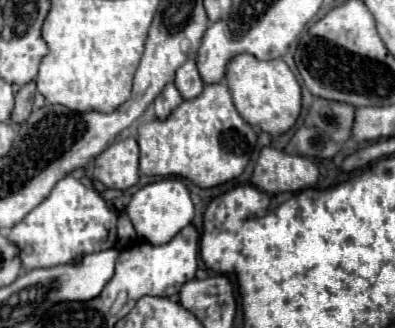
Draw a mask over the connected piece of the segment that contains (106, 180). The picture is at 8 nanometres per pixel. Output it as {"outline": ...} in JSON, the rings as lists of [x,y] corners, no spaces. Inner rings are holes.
{"outline":[[[120,138],[94,160],[94,180],[114,190],[126,190],[138,182],[138,142]]]}

